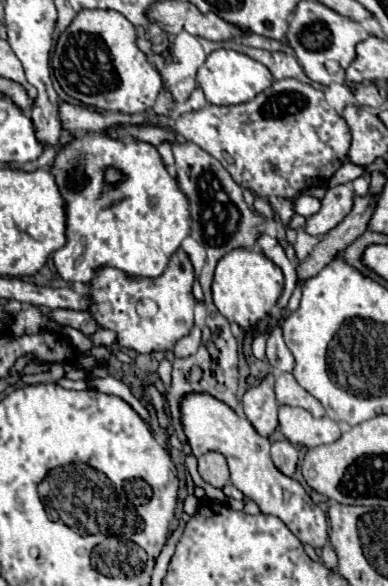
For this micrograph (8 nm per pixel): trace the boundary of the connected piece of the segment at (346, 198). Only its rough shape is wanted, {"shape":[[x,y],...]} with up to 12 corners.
{"shape":[[350,184],[328,188],[318,214],[304,230],[324,236],[336,228],[354,206]]}

